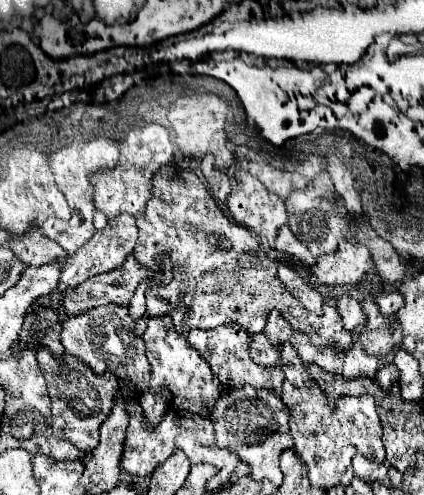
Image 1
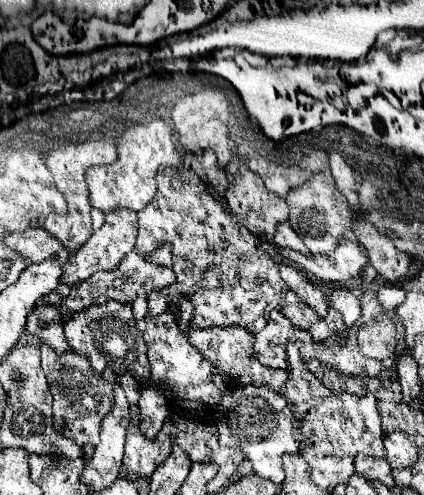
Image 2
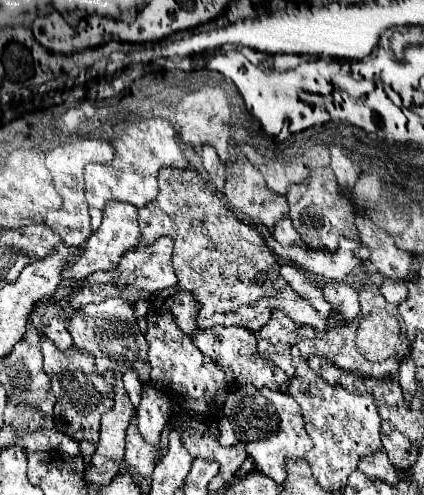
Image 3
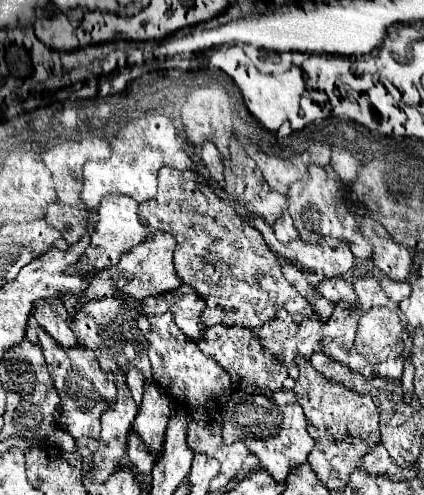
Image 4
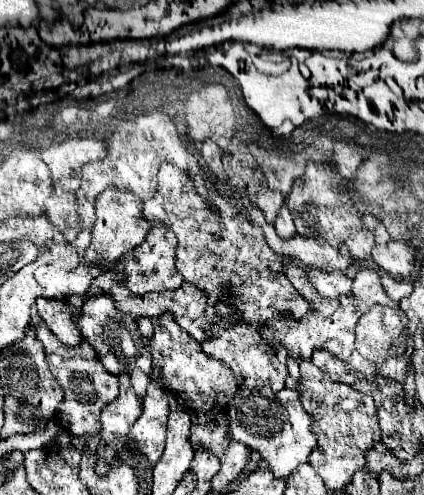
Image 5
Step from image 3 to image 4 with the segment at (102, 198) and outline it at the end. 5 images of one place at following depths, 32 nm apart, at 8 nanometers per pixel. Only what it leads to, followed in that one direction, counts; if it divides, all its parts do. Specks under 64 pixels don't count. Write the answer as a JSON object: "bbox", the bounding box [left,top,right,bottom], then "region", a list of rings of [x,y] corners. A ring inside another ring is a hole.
{"bbox":[82,114,196,214],"region":[[[150,114],[128,122],[114,138],[110,138],[110,148],[112,154],[108,160],[90,162],[84,166],[82,202],[86,206],[86,214],[100,202],[100,196],[106,192],[126,192],[138,202],[150,200],[154,196],[156,174],[164,164],[172,164],[178,170],[196,170],[194,160],[184,152],[174,122],[164,114]]]}

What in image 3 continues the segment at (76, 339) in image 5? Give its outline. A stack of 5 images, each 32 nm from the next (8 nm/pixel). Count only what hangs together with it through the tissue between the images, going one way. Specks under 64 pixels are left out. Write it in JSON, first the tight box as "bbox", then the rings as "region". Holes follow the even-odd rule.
{"bbox":[30,300,72,350],"region":[[[54,300],[38,302],[36,306],[38,308],[34,308],[34,312],[30,314],[34,326],[44,332],[44,336],[48,336],[60,350],[68,350],[72,346],[72,336],[66,326],[68,314],[64,312],[64,308]]]}

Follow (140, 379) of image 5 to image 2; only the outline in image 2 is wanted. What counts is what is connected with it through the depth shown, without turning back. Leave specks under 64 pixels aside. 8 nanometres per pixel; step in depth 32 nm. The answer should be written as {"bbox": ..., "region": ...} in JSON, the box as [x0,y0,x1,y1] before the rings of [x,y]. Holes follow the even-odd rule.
{"bbox":[120,373,140,405],"region":[[[125,373],[120,377],[120,383],[129,402],[137,405],[140,399],[140,388],[135,378],[130,373]]]}

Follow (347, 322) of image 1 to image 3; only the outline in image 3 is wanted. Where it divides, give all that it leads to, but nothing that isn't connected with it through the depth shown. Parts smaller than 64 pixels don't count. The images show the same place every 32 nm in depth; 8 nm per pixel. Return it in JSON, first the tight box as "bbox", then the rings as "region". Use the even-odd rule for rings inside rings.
{"bbox":[322,282,360,320],"region":[[[328,282],[322,288],[324,298],[344,314],[346,320],[354,320],[360,314],[360,304],[358,304],[358,294],[356,290],[346,284],[346,282]]]}

